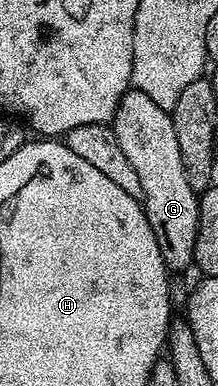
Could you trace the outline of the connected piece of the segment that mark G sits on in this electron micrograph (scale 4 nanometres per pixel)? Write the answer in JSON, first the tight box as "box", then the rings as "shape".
{"box":[112,86,199,274],"shape":[[[133,86],[126,89],[122,101],[116,106],[112,121],[116,142],[124,150],[129,164],[140,177],[142,190],[140,203],[146,210],[148,226],[156,234],[156,246],[160,246],[160,258],[164,258],[167,269],[177,274],[194,263],[196,236],[198,234],[199,193],[192,190],[184,162],[180,158],[180,145],[176,143],[174,117],[165,112],[148,94]]]}

